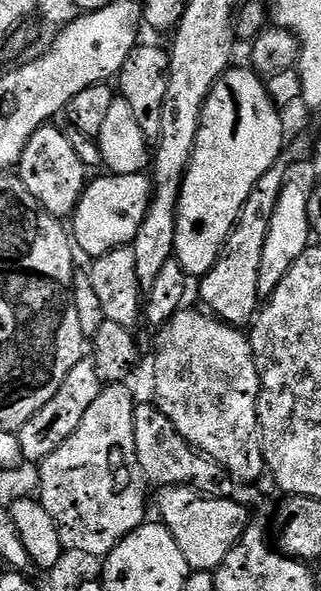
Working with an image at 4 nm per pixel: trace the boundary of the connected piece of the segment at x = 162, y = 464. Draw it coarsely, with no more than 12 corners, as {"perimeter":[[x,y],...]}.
{"perimeter":[[154,401],[133,412],[135,464],[155,485],[230,498],[237,483]]}

